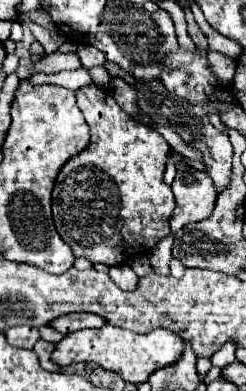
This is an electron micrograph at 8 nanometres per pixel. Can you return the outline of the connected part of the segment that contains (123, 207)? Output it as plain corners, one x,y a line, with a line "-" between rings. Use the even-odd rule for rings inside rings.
89,84
75,94
77,106
91,128
91,142
87,150
71,158
57,176
53,190
53,222
75,258
83,256
93,264
101,262
107,266
125,264
139,254
149,254
157,242
171,236
169,216
175,208
175,200
171,188
163,180
167,152
171,148
157,130
151,130
125,114
109,90

